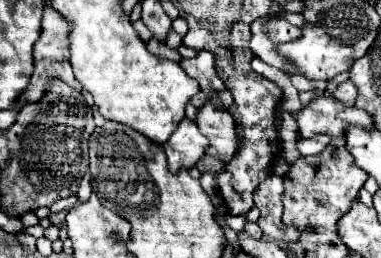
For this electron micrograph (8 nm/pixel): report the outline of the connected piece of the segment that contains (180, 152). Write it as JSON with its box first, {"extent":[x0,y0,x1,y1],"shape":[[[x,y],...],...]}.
{"extent":[163,120,209,172],"shape":[[[181,120],[173,136],[163,144],[163,150],[167,154],[169,170],[177,172],[179,168],[191,168],[195,162],[205,154],[205,146],[209,140],[201,134],[199,126],[193,120]]]}

